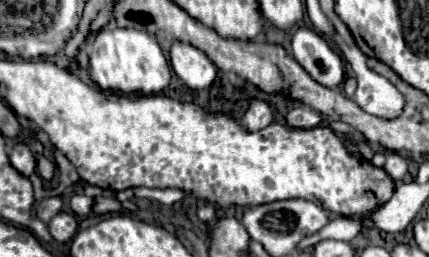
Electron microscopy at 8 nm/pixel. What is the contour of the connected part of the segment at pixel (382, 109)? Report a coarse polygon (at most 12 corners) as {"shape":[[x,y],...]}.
{"shape":[[334,37],[352,65],[358,89],[354,101],[370,115],[396,119],[402,93],[366,67],[356,45]]}

